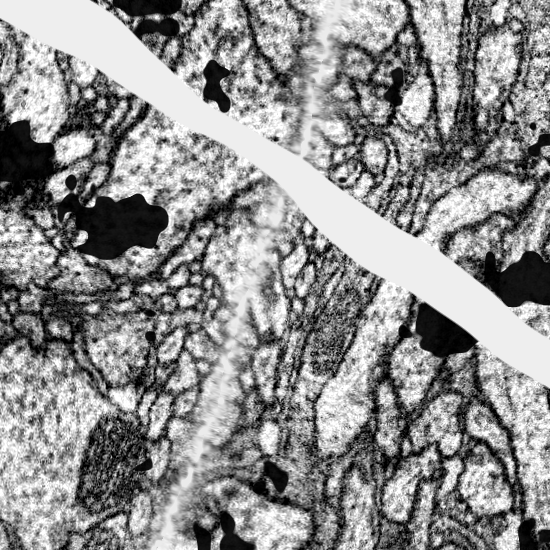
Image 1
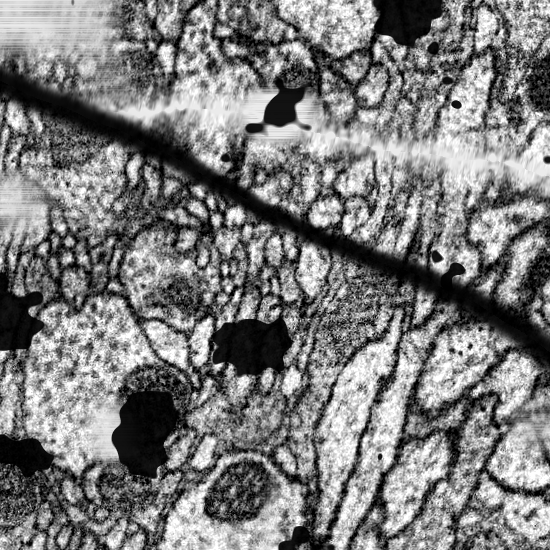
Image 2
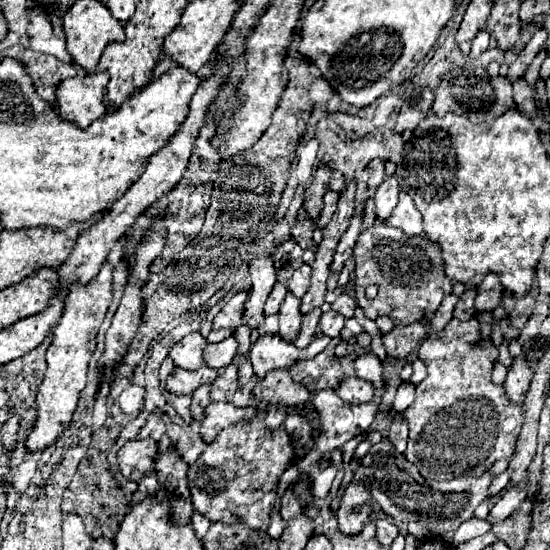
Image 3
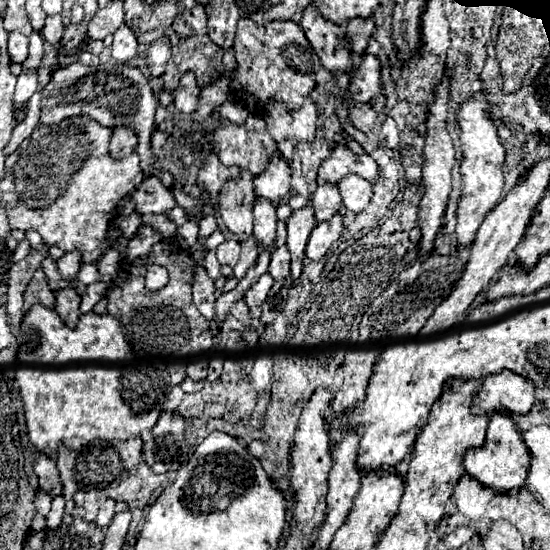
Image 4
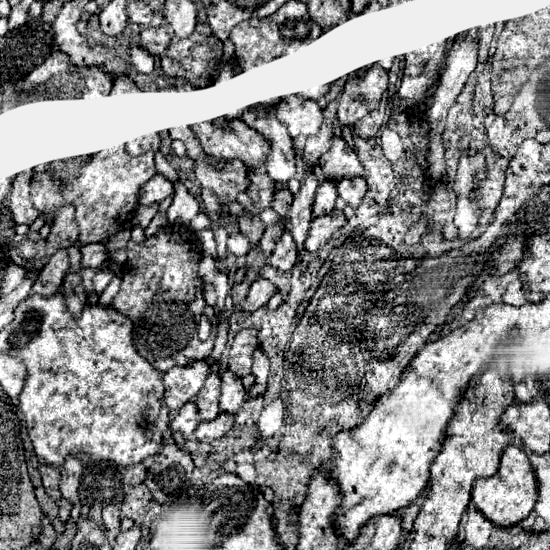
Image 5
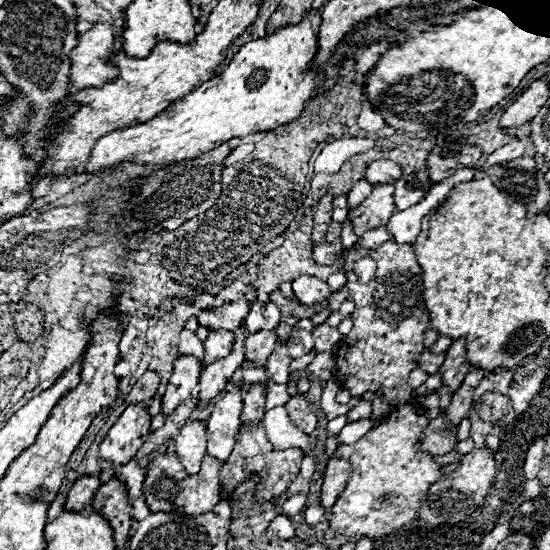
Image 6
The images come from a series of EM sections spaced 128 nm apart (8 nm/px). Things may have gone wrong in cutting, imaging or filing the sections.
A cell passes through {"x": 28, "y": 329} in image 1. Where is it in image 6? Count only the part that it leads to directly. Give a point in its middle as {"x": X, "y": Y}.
{"x": 452, "y": 370}

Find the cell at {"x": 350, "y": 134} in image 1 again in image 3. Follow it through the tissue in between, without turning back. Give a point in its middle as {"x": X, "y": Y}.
{"x": 218, "y": 416}

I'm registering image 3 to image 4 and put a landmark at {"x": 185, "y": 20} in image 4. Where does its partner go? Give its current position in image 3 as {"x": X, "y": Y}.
{"x": 320, "y": 528}

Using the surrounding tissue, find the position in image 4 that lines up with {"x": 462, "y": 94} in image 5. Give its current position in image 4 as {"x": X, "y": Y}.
{"x": 460, "y": 79}

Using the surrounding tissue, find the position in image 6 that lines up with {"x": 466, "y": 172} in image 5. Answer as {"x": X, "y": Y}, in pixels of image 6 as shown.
{"x": 68, "y": 305}

